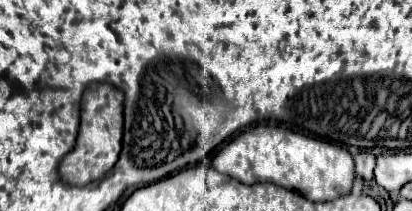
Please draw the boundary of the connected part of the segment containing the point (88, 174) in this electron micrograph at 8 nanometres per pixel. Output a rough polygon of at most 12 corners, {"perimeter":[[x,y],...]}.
{"perimeter":[[90,83],[74,151],[58,165],[66,185],[102,179],[118,161],[124,93]]}

